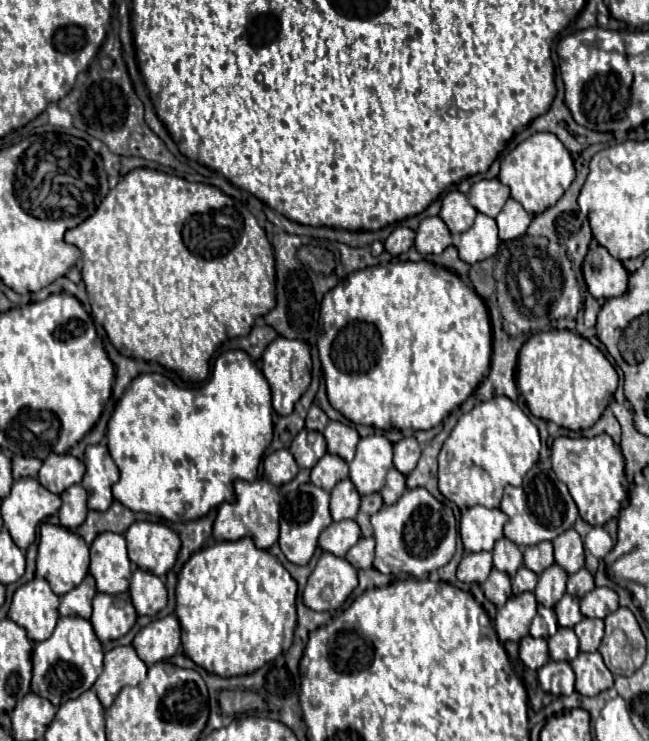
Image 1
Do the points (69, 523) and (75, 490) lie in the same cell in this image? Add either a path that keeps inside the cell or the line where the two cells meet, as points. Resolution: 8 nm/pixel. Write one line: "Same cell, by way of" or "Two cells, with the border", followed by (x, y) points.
Same cell, by way of (74, 516)

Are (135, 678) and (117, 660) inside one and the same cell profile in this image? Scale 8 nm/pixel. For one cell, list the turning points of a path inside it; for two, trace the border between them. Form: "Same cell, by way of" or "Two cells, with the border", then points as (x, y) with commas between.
Same cell, by way of (127, 667)

